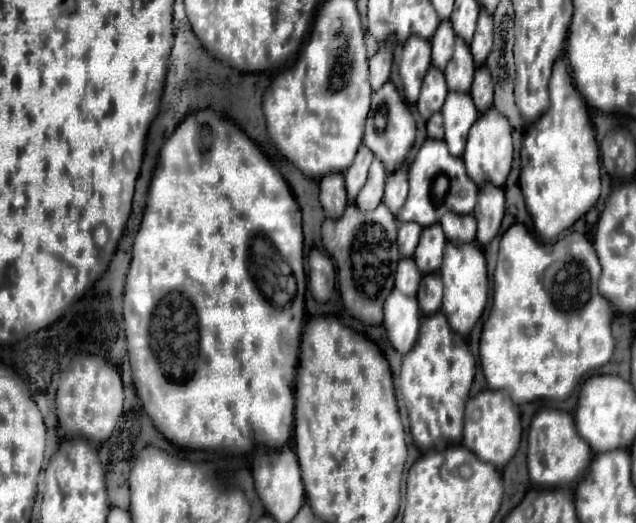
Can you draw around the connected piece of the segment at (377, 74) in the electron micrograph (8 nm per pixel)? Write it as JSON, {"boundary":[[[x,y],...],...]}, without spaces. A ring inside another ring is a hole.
{"boundary":[[[388,42],[380,46],[380,50],[370,58],[370,84],[372,90],[378,90],[382,84],[388,82],[390,68],[392,68],[392,48],[394,44]]]}

